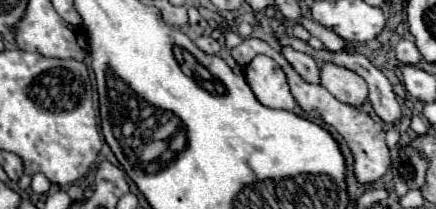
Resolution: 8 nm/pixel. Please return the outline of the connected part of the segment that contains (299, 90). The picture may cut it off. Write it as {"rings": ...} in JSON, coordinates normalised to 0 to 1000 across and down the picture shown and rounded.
{"rings":[[[571,187],[571,196],[585,196],[585,225],[557,244],[557,254],[567,254],[567,282],[557,282],[557,292],[576,292],[571,254],[603,254],[603,263],[631,282],[631,292],[649,321],[649,340],[654,340],[654,359],[658,359],[658,388],[663,388],[663,416],[667,416],[667,455],[677,464],[681,502],[686,502],[700,541],[709,541],[713,560],[727,560],[727,569],[745,579],[750,598],[759,598],[759,608],[796,675],[796,694],[800,694],[800,713],[805,713],[805,732],[810,732],[810,761],[814,761],[814,780],[810,780],[810,818],[814,818],[810,837],[814,837],[814,856],[819,856],[828,885],[851,885],[851,876],[860,876],[865,856],[874,856],[874,847],[888,828],[892,789],[897,789],[892,713],[888,713],[888,694],[883,694],[883,627],[878,627],[878,608],[874,608],[869,589],[860,589],[860,579],[856,579],[842,541],[833,541],[828,522],[814,522],[814,512],[805,512],[805,502],[791,502],[791,493],[773,483],[745,416],[700,397],[700,388],[677,349],[677,330],[667,321],[667,301],[658,301],[658,282],[649,282],[649,254],[635,244],[631,225],[612,215],[608,196],[603,196],[603,225],[599,225],[599,196],[589,196],[589,187]]]}

